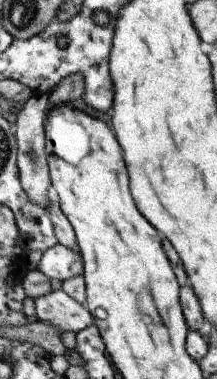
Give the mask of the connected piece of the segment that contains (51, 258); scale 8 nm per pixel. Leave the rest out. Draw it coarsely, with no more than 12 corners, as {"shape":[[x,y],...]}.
{"shape":[[58,243],[37,269],[64,281],[83,275],[79,251]]}

